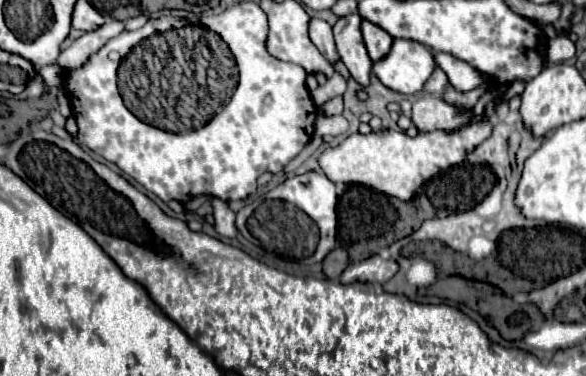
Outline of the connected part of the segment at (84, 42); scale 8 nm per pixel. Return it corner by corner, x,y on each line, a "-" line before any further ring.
108,20
100,28
96,28
92,32
84,32
80,38
76,38
72,42
70,48
66,48
58,56
58,64
64,70
80,68
80,64
84,64
92,52
100,50
110,38
118,36
122,30
124,30
124,22
120,22
120,20

